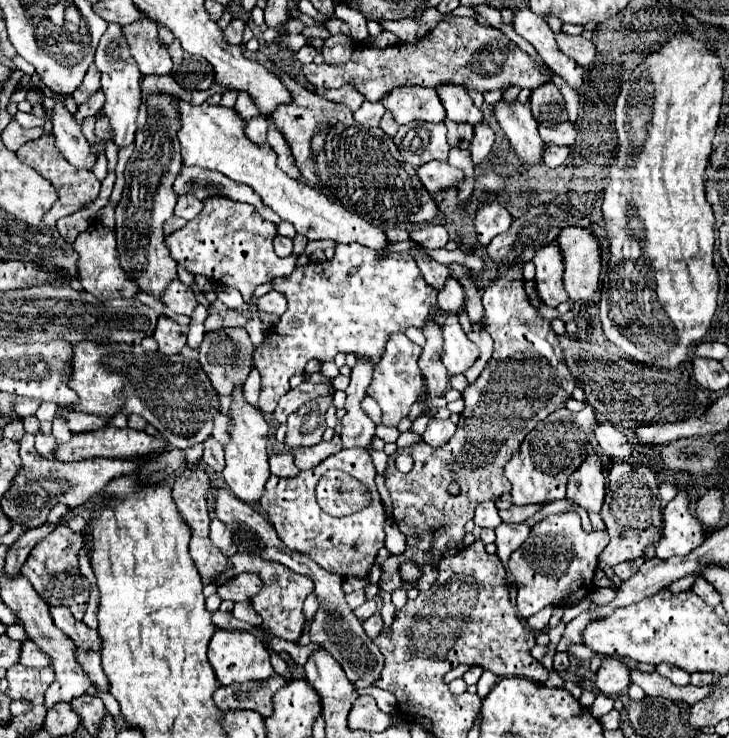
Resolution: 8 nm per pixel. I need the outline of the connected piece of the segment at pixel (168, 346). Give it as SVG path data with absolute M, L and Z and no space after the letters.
M160 317L154 331L154 339L158 343L160 353L162 355L180 353L180 349L186 345L186 333L188 333L188 325L178 325L170 317Z

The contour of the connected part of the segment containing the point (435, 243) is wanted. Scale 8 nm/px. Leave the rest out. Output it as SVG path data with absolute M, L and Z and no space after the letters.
M426 225L422 229L410 231L410 239L422 247L438 249L444 247L448 241L448 231L442 225Z

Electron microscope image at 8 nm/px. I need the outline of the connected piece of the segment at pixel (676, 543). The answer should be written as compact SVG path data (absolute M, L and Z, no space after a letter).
M678 491L664 507L664 537L656 547L656 557L666 559L672 555L686 555L700 547L706 535L708 529L690 513L688 493Z

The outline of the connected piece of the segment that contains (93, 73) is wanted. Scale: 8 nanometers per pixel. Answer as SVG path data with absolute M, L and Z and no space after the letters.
M92 63L84 75L82 85L74 91L74 101L76 103L84 103L94 91L100 89L100 75L98 75L98 67Z

